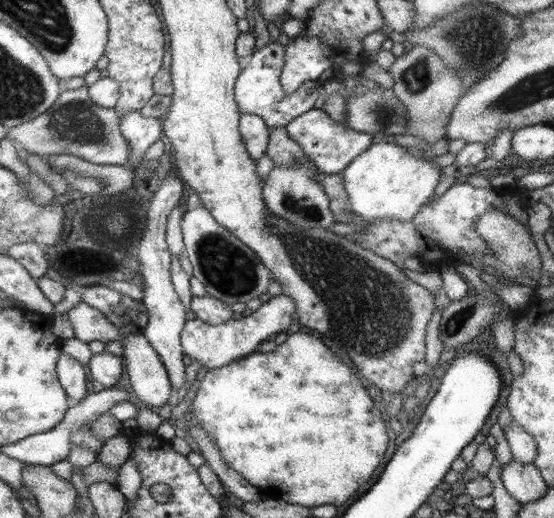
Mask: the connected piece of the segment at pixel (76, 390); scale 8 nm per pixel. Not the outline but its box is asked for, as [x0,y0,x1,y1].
[55,352,87,405]

